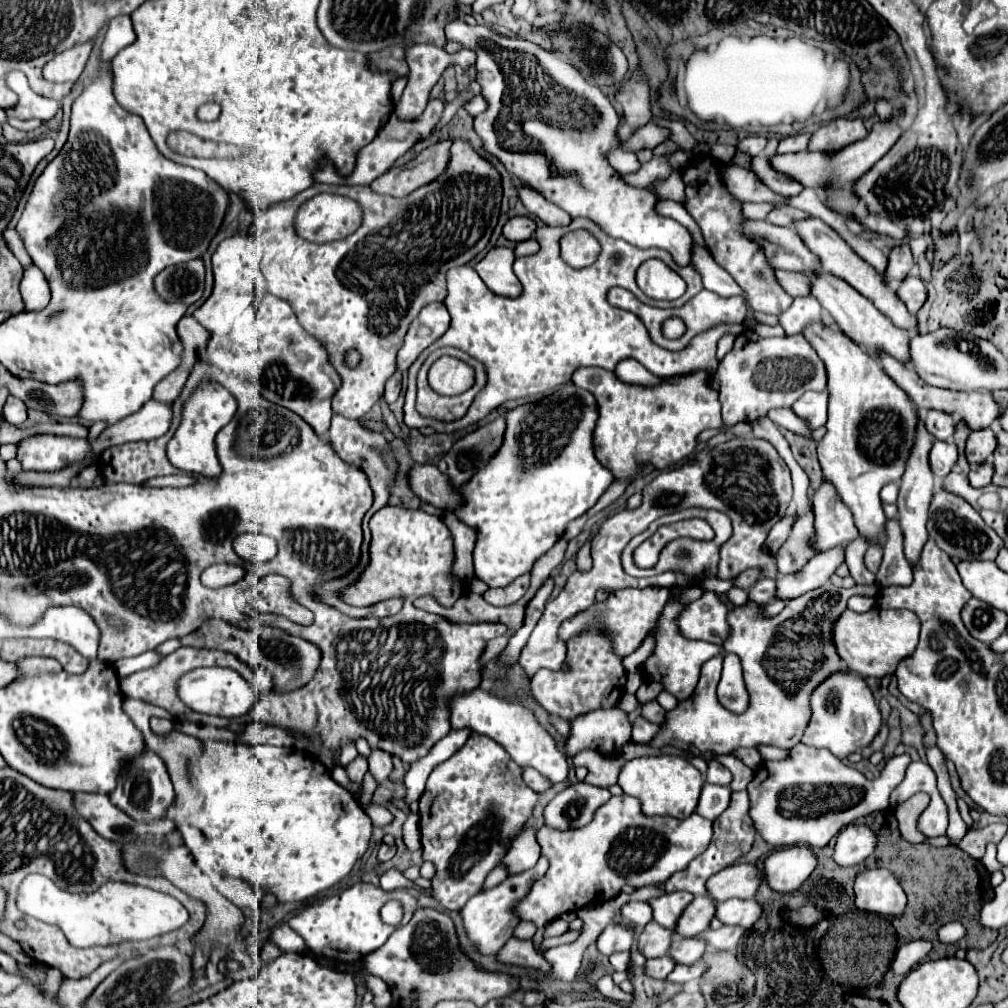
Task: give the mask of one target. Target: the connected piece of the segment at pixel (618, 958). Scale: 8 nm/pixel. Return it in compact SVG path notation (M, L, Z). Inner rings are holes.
M615 952L615 954L609 956L609 960L611 960L611 964L613 964L613 968L617 972L625 972L629 968L629 964L631 964L629 952Z

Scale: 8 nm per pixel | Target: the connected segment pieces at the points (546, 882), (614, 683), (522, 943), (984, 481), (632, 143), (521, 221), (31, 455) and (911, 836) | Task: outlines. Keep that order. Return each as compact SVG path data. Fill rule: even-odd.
M627 794L611 796L607 804L597 808L585 828L557 830L541 826L537 830L541 854L547 856L551 864L547 874L535 880L531 890L515 904L517 918L543 928L563 912L577 912L583 906L615 898L625 884L633 888L663 884L675 872L685 870L693 858L703 854L711 836L711 820L697 812L685 820L645 816L637 798Z
M595 630L583 632L581 636L567 642L567 672L551 672L539 670L531 682L531 694L537 706L541 706L547 714L559 716L563 720L573 720L579 714L617 706L625 682L627 672L621 664L621 658L613 654L609 640Z
M511 938L497 952L497 962L511 966L535 966L535 968L547 966L543 956L537 954L535 948L531 948L531 940L519 940L519 938Z
M989 462L973 464L971 472L969 472L969 484L973 488L983 488L983 486L991 484L991 476L993 476L993 466Z
M647 122L645 126L637 128L627 140L623 140L619 144L619 148L629 150L629 152L637 152L643 148L655 148L657 144L661 144L667 138L669 138L669 132L665 128L657 126L655 122Z
M515 216L511 218L505 226L503 226L503 236L511 242L523 242L523 240L529 240L535 232L535 222L527 216Z
M33 434L17 444L17 460L23 470L55 472L69 466L75 460L85 458L89 442L85 438L57 436L57 434Z
M915 794L895 810L895 818L899 822L899 832L903 840L911 844L919 844L925 840L925 836L917 830L917 818L927 808L927 804L929 804L927 794Z

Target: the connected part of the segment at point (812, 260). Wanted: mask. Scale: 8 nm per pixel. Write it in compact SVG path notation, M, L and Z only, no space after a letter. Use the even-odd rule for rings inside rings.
M751 220L745 224L745 232L761 244L769 264L777 270L801 272L807 276L809 272L823 270L817 256L805 248L805 242L791 226L773 226L769 222Z

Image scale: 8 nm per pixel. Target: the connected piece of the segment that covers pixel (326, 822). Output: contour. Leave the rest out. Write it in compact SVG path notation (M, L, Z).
M207 740L205 742L205 754L199 758L199 762L195 764L195 768L191 770L191 776L195 778L195 784L197 784L197 788L199 788L199 800L195 802L195 804L189 804L190 814L193 814L201 804L203 804L203 808L201 808L201 812L197 814L197 816L193 816L193 818L189 818L189 820L185 820L185 822L178 822L179 829L182 833L183 840L185 840L185 846L189 849L191 856L194 858L195 863L198 861L208 861L208 876L216 876L218 881L218 876L233 876L233 878L239 878L246 881L252 888L257 890L259 894L275 894L275 898L279 900L279 902L299 902L299 900L305 900L305 898L309 898L309 896L315 896L315 894L319 894L319 892L323 892L323 890L327 890L327 888L331 888L333 884L337 884L341 878L345 878L351 870L353 870L353 866L355 866L355 862L365 854L365 850L367 850L367 846L369 846L369 836L371 836L371 820L369 820L369 816L361 810L361 806L359 806L359 802L357 802L357 798L349 792L349 790L345 790L345 788L341 788L333 778L331 778L331 772L327 772L327 768L317 760L317 758L311 758L309 754L305 754L303 750L299 750L299 748L277 748L277 746L249 746L249 744L229 744L229 742L217 742L217 740Z

